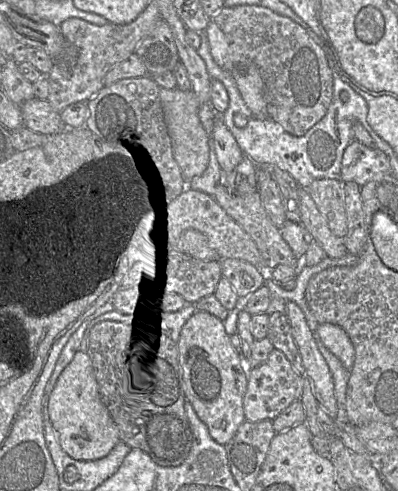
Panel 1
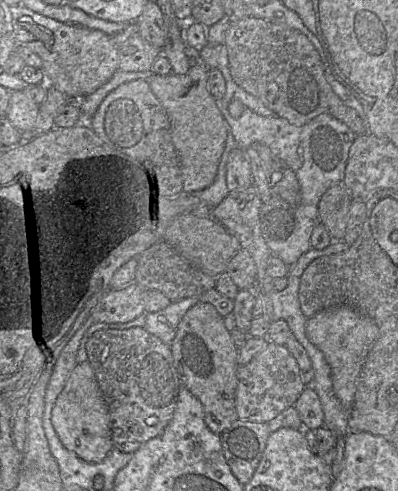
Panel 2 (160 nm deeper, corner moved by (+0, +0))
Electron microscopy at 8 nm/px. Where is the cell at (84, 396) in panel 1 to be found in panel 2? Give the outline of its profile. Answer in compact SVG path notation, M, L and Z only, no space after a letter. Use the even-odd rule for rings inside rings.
M88 360L77 362L66 379L52 408L52 425L64 447L87 463L99 463L103 461L107 454L114 448L108 407L101 393L95 371Z

